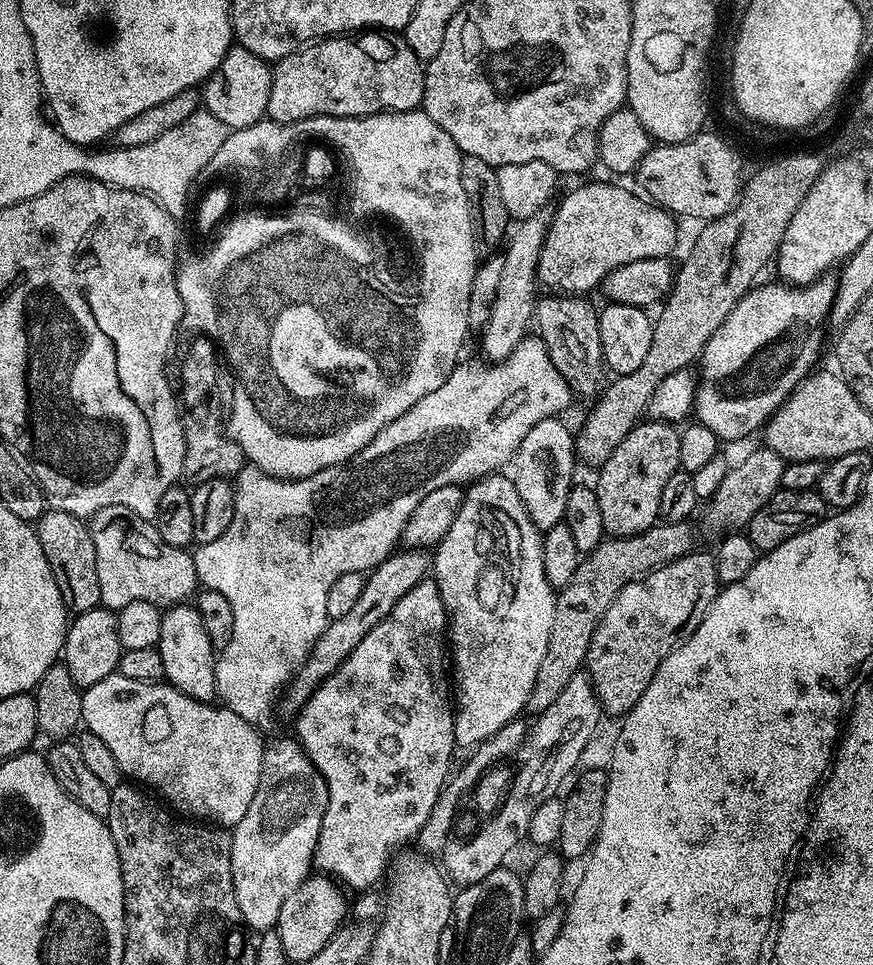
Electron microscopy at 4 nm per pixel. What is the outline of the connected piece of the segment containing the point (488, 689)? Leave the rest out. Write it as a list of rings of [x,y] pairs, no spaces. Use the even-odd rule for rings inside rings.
[[[485,474],[465,491],[462,510],[458,510],[458,518],[454,518],[454,526],[446,530],[446,534],[434,548],[434,579],[444,603],[444,612],[448,615],[446,636],[450,641],[450,664],[451,667],[452,664],[456,667],[456,676],[454,672],[454,715],[456,718],[454,734],[457,745],[461,749],[468,748],[467,750],[475,749],[477,744],[491,738],[495,732],[502,730],[502,726],[506,726],[506,722],[517,719],[523,713],[520,711],[528,708],[530,690],[534,690],[534,678],[538,678],[538,666],[542,666],[542,658],[550,642],[550,626],[554,626],[554,606],[557,593],[546,580],[546,566],[542,566],[544,541],[541,529],[537,528],[536,523],[530,518],[518,494],[516,484],[507,475],[500,475],[504,474]]]

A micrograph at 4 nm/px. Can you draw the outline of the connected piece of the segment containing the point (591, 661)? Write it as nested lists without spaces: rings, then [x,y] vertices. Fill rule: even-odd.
[[[711,551],[687,552],[682,558],[672,560],[660,568],[655,568],[646,576],[631,580],[610,602],[610,610],[602,614],[602,622],[598,622],[598,630],[590,638],[590,650],[586,661],[586,671],[592,680],[596,697],[600,699],[601,709],[617,718],[623,717],[646,694],[646,686],[650,686],[650,678],[658,670],[658,666],[676,649],[678,644],[688,639],[708,613],[708,607],[715,602],[716,593],[722,585],[716,573],[716,558]]]

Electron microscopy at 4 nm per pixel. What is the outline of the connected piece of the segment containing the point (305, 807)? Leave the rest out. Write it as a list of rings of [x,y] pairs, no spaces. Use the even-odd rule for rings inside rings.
[[[289,738],[289,740],[280,740],[277,744],[269,743],[264,749],[258,790],[250,801],[250,807],[246,810],[242,822],[238,822],[231,829],[230,862],[234,898],[238,902],[238,910],[242,910],[245,925],[253,933],[259,934],[275,929],[278,914],[282,910],[282,902],[286,902],[286,898],[290,898],[290,894],[294,894],[294,890],[298,890],[301,882],[307,880],[313,871],[318,834],[327,805],[328,787],[301,748],[299,740]]]

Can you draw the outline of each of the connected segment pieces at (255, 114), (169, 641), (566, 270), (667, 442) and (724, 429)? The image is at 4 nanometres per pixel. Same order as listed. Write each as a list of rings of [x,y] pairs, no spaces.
[[[239,46],[229,48],[226,58],[218,66],[214,75],[202,85],[202,104],[218,122],[222,122],[229,130],[254,126],[265,119],[272,89],[272,68],[269,61],[258,58],[258,54],[250,54],[250,50]]]
[[[191,603],[175,605],[162,615],[162,634],[158,645],[162,654],[164,680],[182,694],[195,700],[212,702],[216,694],[216,657],[217,649],[213,648],[206,630],[202,630],[202,618]]]
[[[584,184],[581,188],[566,193],[560,205],[559,202],[555,205],[552,222],[548,225],[548,233],[542,242],[536,263],[537,281],[556,294],[588,294],[591,288],[599,289],[605,278],[618,270],[618,266],[626,266],[626,262],[671,257],[671,252],[676,248],[677,217],[647,199],[641,199],[616,184]]]
[[[645,419],[618,442],[618,450],[606,458],[594,481],[598,507],[602,510],[604,531],[609,537],[638,536],[660,520],[662,490],[680,468],[680,433],[662,420]]]
[[[823,276],[806,285],[777,283],[761,283],[747,292],[738,306],[726,314],[726,322],[714,330],[698,361],[694,416],[699,423],[714,430],[721,441],[740,440],[751,432],[757,433],[816,366],[822,344],[822,326],[831,315],[837,279]]]

